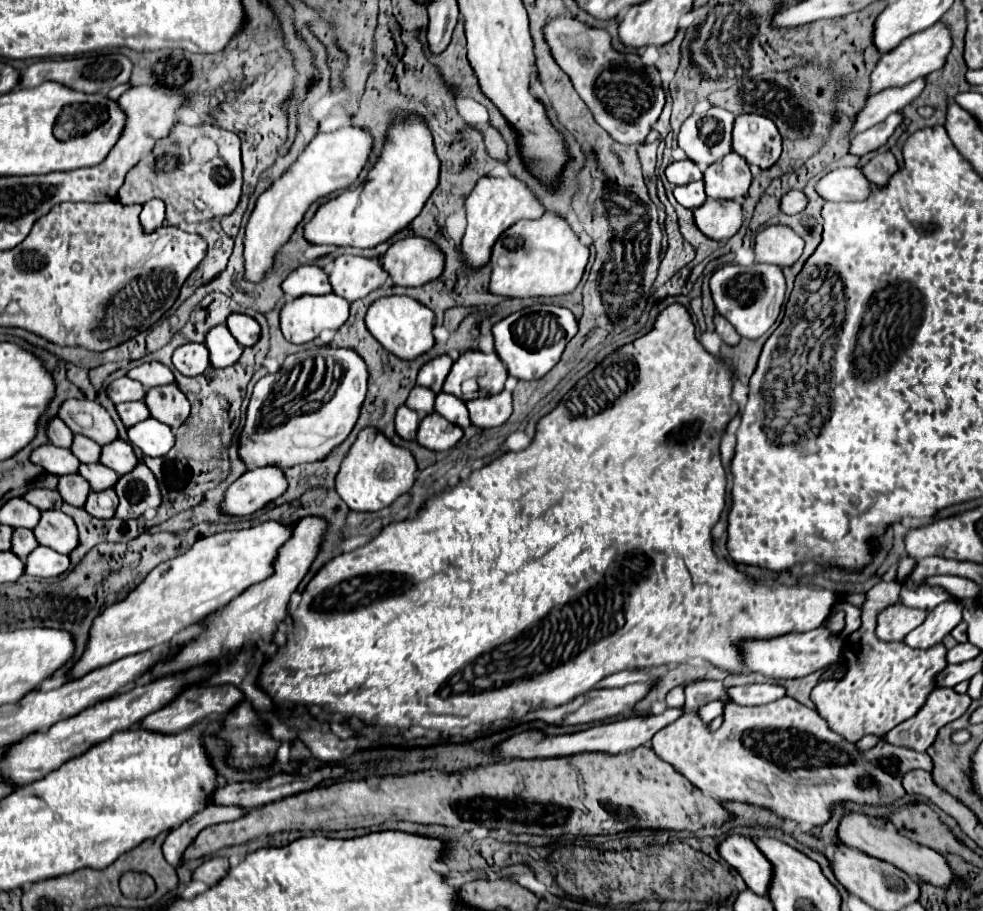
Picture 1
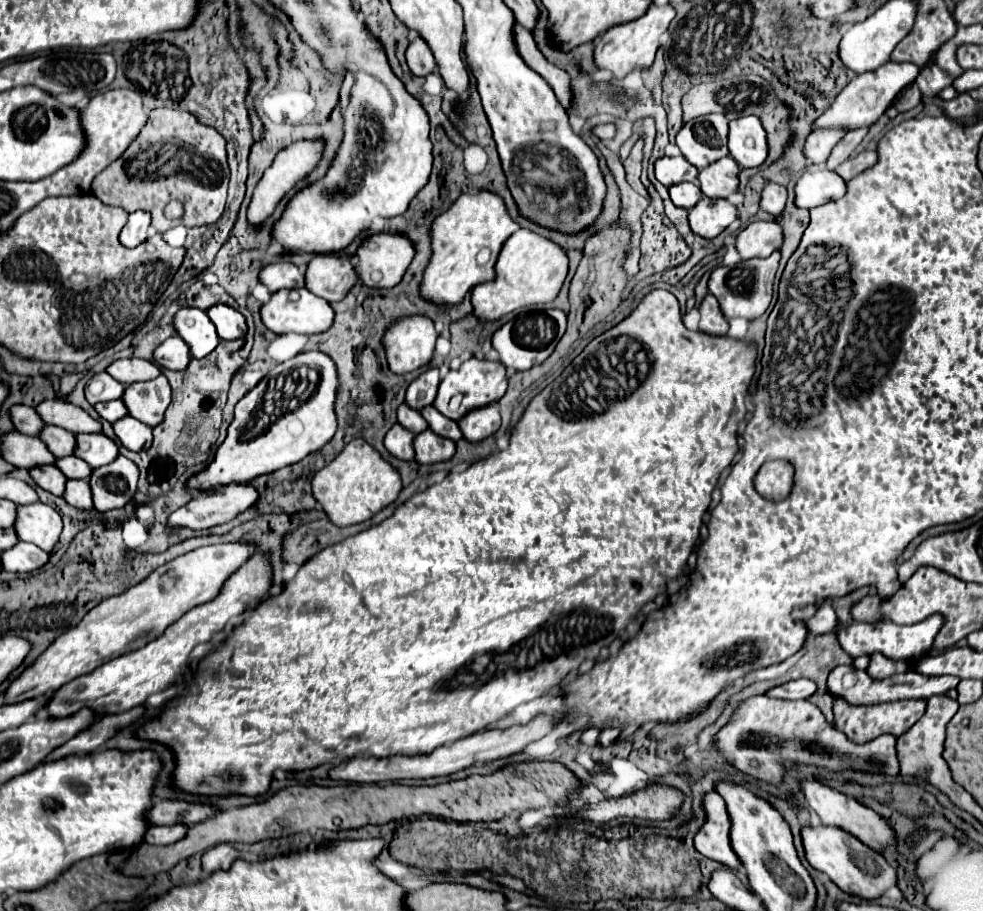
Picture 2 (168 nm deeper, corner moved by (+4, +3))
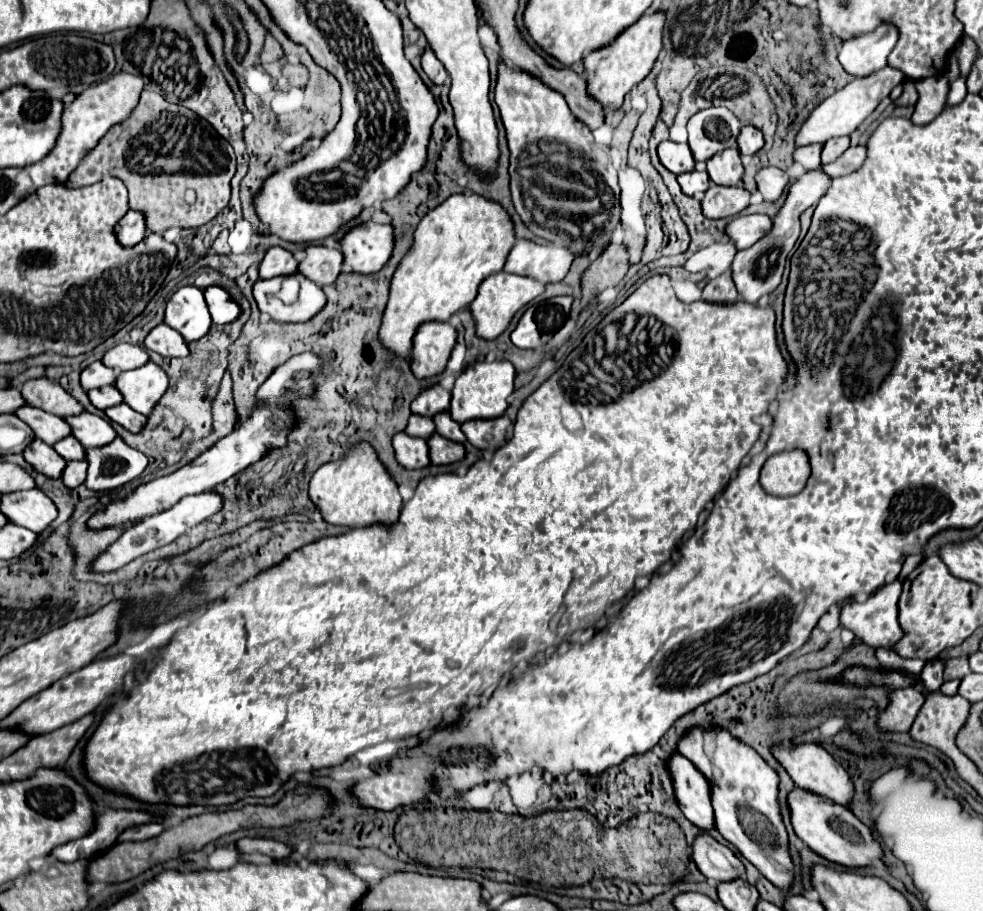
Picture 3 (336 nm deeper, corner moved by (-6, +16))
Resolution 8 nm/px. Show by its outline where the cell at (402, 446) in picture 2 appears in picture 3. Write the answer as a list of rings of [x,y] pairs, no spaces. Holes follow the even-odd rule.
[[[398,432],[394,436],[394,448],[396,448],[396,458],[404,468],[424,468],[430,464],[428,458],[428,444],[426,440],[408,436],[406,432]]]

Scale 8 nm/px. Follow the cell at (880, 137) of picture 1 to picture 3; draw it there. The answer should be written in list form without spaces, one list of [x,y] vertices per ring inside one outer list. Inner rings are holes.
[[[840,136],[840,138],[828,140],[822,150],[822,164],[834,162],[838,156],[842,156],[848,150],[848,146],[850,146],[850,136]]]

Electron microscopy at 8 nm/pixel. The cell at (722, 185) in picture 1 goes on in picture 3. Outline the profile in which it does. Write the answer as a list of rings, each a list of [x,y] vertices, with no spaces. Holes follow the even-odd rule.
[[[726,148],[724,152],[708,160],[708,176],[714,184],[736,186],[742,180],[742,174],[744,174],[744,168],[740,162],[738,148]]]

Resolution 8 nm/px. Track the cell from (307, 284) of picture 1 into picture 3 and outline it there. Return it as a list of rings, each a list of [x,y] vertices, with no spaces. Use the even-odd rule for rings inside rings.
[[[274,246],[266,252],[262,264],[260,264],[260,278],[276,278],[276,276],[290,276],[298,272],[298,260],[292,256],[292,252]]]

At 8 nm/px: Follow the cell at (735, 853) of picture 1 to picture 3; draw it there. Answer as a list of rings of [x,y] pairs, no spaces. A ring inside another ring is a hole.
[[[674,754],[668,762],[668,768],[674,778],[676,800],[684,816],[696,824],[700,830],[714,830],[714,814],[712,814],[712,786],[708,778],[682,754]]]

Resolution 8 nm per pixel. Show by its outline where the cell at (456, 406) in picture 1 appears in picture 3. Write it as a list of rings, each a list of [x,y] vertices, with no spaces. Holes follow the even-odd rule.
[[[438,412],[434,422],[436,422],[436,432],[442,434],[444,438],[454,440],[454,442],[466,442],[464,432],[460,430],[460,424],[456,420],[452,420],[450,412]]]

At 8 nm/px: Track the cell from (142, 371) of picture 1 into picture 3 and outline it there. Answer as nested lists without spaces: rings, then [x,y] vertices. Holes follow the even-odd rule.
[[[118,344],[112,350],[108,350],[102,358],[102,362],[118,372],[126,372],[126,370],[134,370],[140,368],[144,364],[150,362],[150,356],[144,348],[134,346],[134,344]]]

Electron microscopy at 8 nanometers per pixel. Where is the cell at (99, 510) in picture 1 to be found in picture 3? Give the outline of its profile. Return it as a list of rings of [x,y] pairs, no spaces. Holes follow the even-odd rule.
[[[82,460],[82,462],[68,462],[68,466],[62,472],[62,482],[68,488],[82,486],[84,484],[84,476],[86,476],[86,468],[88,468],[86,460]]]

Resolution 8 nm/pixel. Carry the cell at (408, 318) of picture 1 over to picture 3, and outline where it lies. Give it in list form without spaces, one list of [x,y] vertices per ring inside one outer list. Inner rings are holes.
[[[448,322],[420,324],[412,342],[410,368],[416,378],[428,378],[446,368],[452,346],[456,344],[456,330]]]

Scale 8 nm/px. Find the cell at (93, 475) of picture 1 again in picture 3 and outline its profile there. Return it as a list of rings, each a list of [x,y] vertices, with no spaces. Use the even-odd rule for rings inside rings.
[[[68,436],[64,440],[60,440],[58,444],[54,444],[54,450],[64,458],[64,460],[84,460],[84,446],[74,438]]]

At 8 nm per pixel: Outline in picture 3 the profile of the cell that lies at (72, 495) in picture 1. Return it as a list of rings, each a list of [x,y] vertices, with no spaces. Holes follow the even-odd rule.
[[[34,440],[26,450],[24,450],[24,460],[34,466],[36,472],[50,476],[50,478],[60,478],[60,472],[64,472],[66,460],[48,444],[42,440]]]

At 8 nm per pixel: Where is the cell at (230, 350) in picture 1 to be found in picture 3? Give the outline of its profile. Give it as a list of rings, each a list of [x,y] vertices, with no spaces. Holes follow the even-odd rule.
[[[184,286],[172,294],[166,306],[164,322],[178,330],[184,340],[200,340],[210,332],[212,316],[208,312],[208,304],[204,300],[204,292],[196,286]]]

